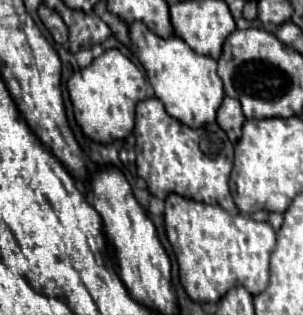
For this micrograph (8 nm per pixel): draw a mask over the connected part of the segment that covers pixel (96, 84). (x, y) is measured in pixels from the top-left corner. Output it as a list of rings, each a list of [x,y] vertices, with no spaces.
[[[107,50],[95,58],[87,68],[75,72],[67,90],[73,102],[75,120],[83,134],[99,144],[111,144],[127,138],[135,128],[135,104],[147,98],[147,80],[143,72],[119,50]]]

